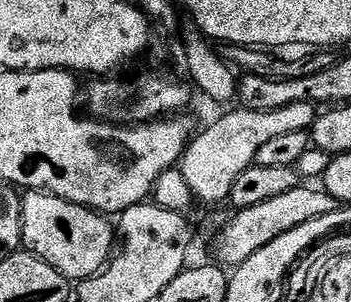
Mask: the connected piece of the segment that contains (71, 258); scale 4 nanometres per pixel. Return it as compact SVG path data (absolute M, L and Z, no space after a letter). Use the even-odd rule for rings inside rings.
M30 191L22 197L22 244L29 252L36 254L44 263L56 267L71 283L81 283L87 277L101 273L111 260L116 249L116 229L109 225L103 214L95 213L71 201L53 197L45 191Z

